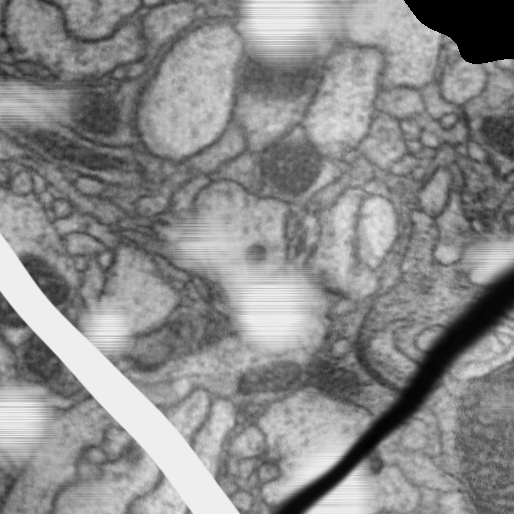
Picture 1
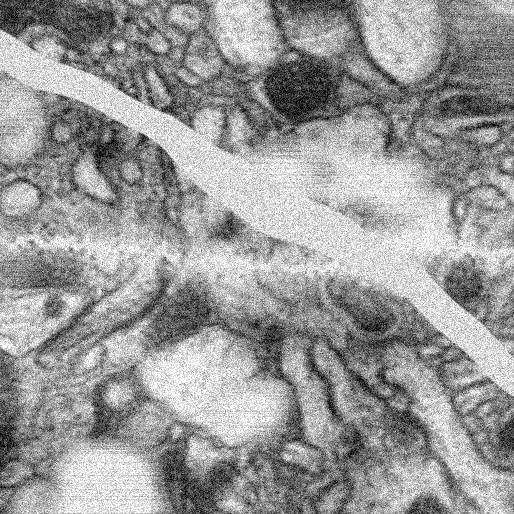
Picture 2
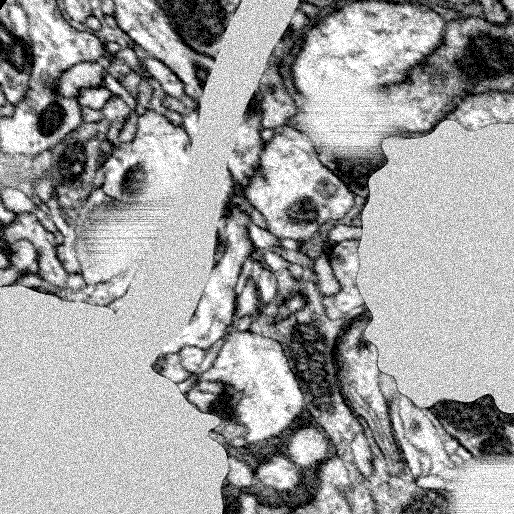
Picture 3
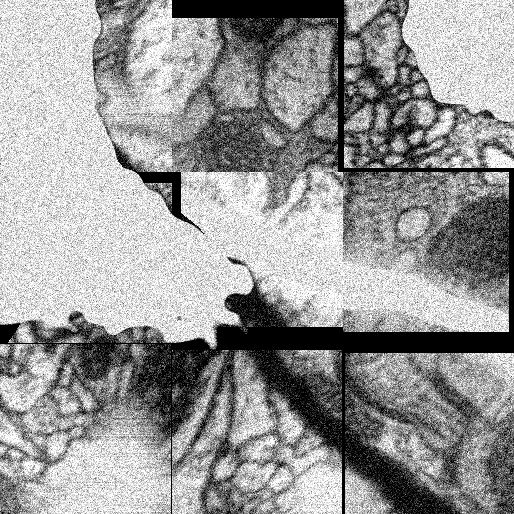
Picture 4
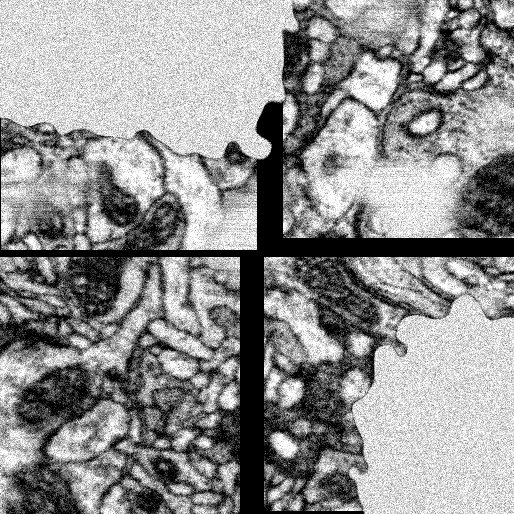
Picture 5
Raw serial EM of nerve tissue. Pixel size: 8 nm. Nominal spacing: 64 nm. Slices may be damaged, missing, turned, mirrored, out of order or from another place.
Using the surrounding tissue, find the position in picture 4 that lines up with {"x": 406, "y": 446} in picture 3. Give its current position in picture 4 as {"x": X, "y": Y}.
{"x": 466, "y": 396}

